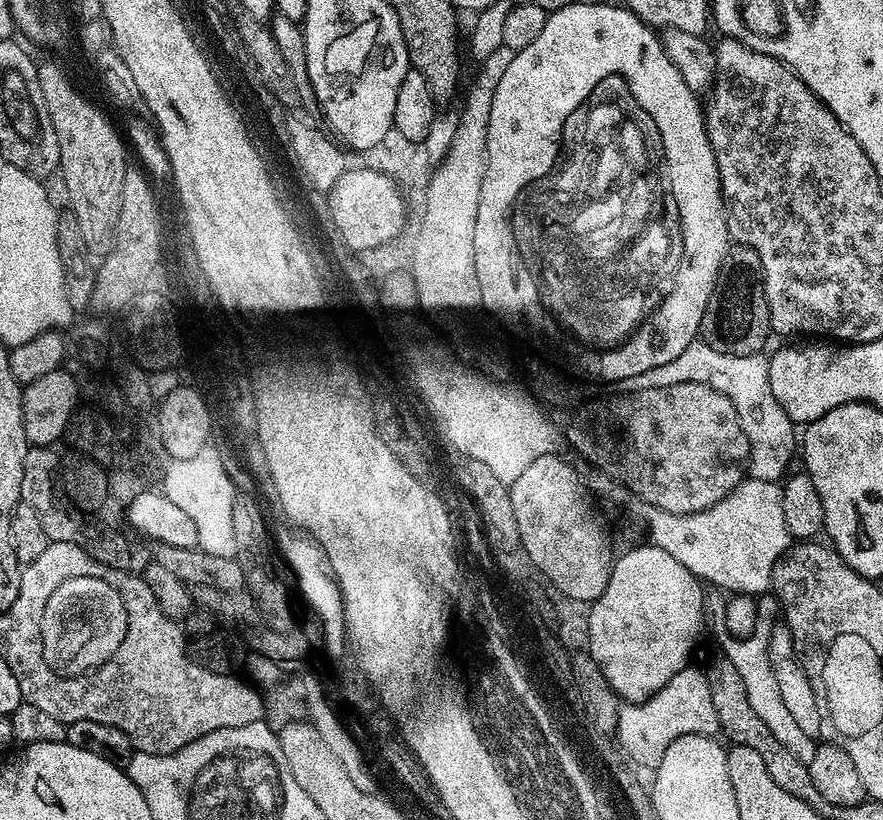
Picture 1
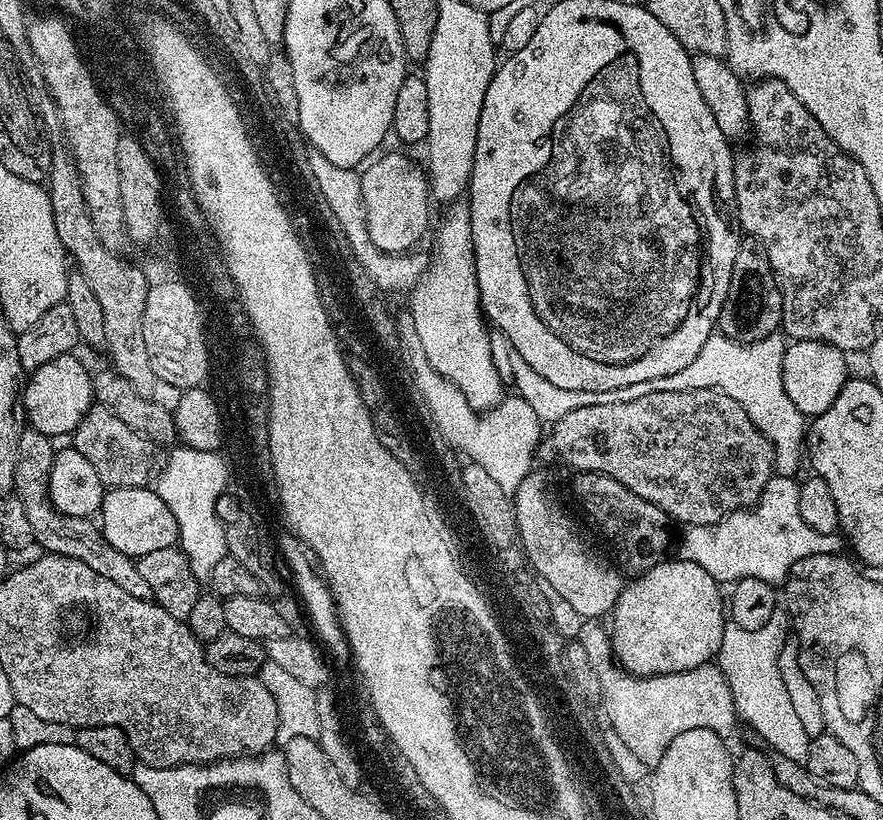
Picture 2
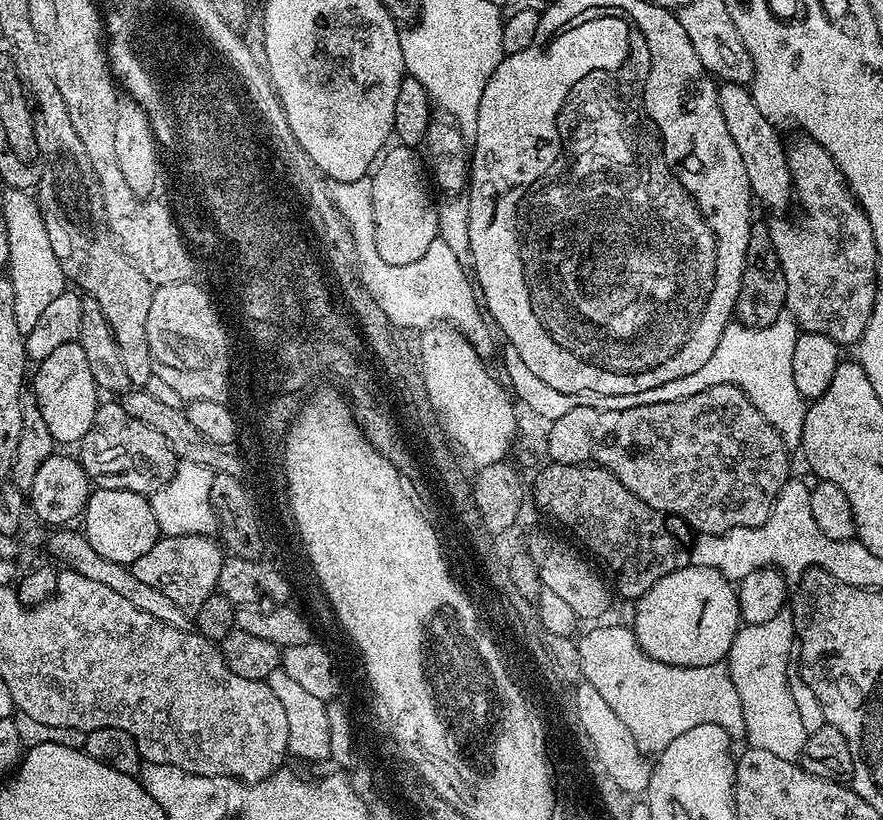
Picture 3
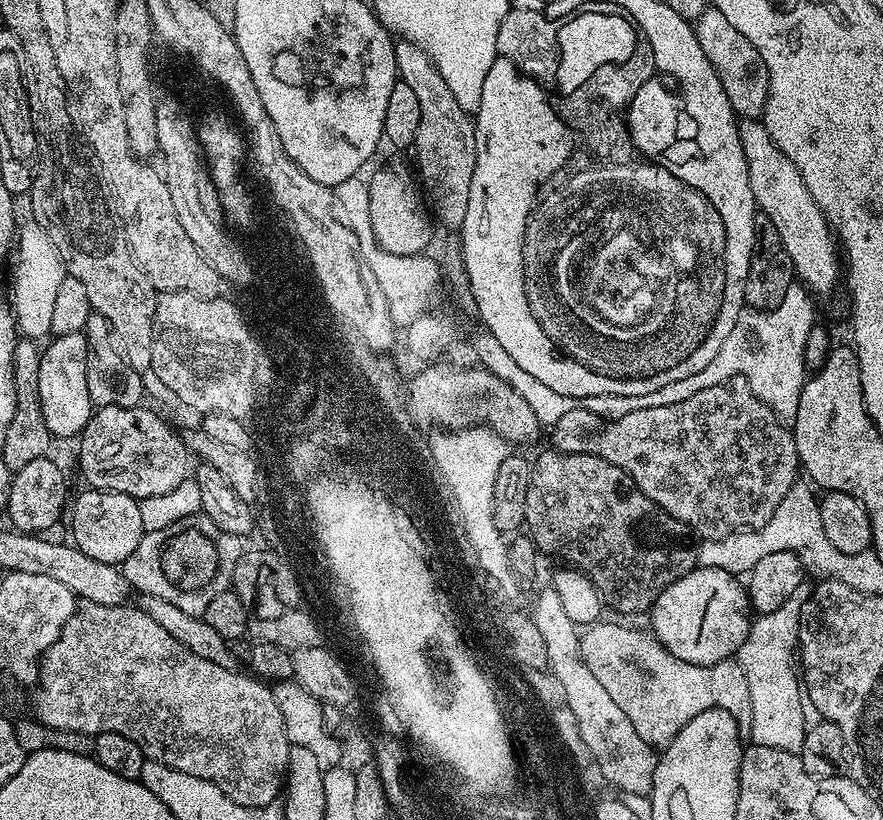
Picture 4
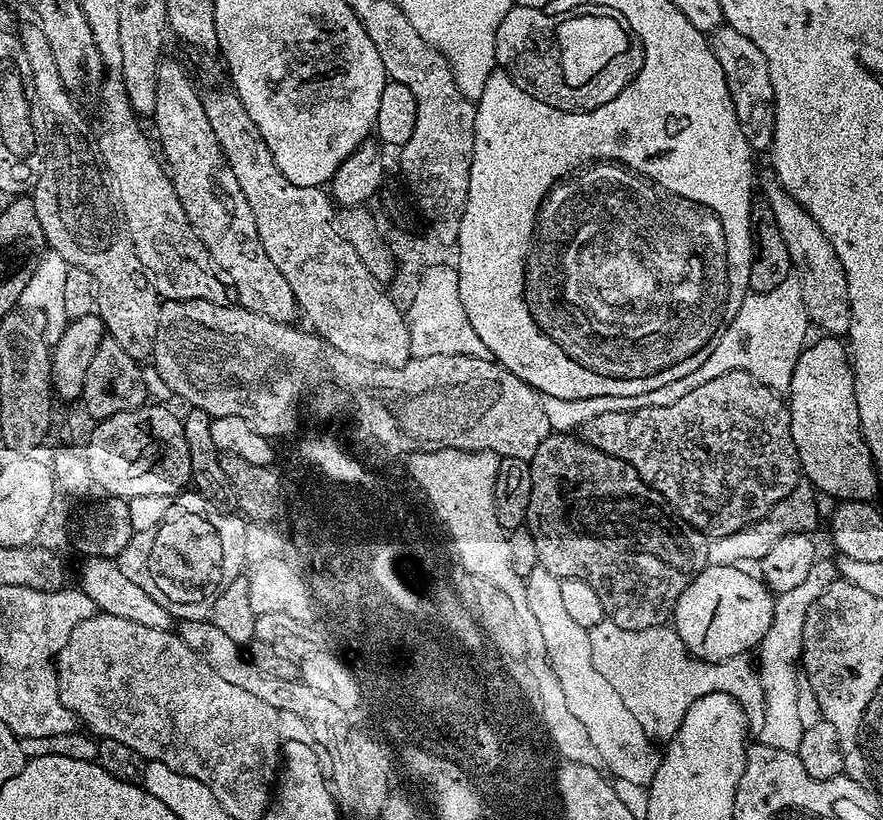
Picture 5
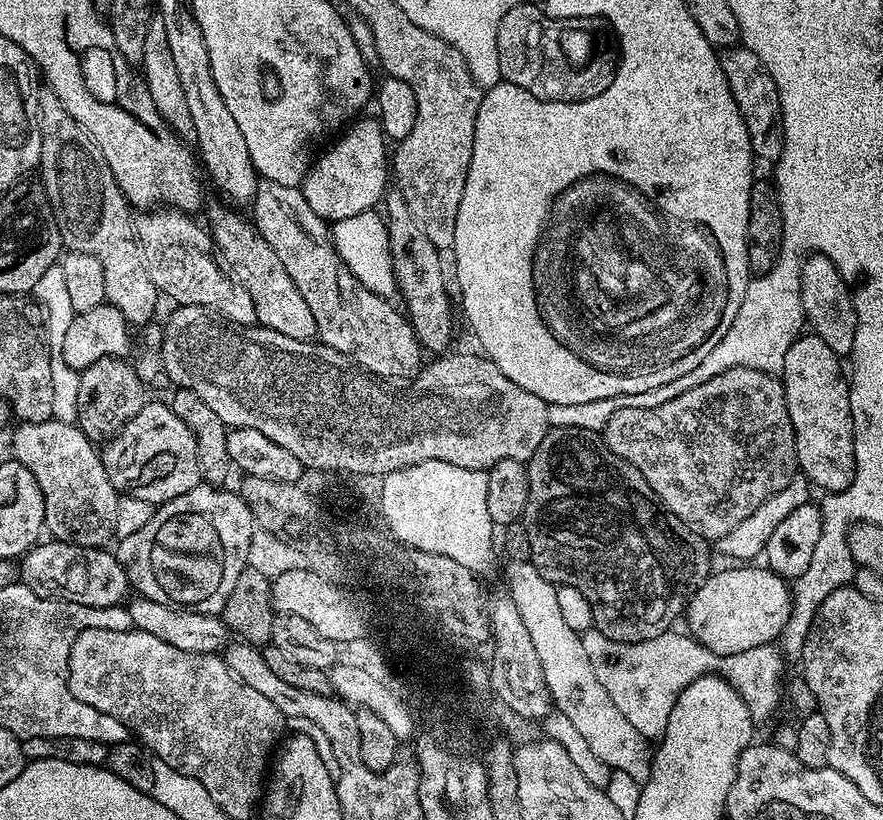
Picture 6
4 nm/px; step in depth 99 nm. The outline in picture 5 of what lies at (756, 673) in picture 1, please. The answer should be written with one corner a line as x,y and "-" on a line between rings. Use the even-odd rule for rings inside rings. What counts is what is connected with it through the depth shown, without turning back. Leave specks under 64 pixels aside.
817,558
803,582
775,597
774,616
758,649
758,671
764,695
764,721
758,740
766,746
774,746
774,750
795,753
798,742
802,742
806,720
800,717
800,684
796,681
801,663
802,622
806,622
806,610
810,610
812,603
825,592
826,586
833,584
837,578
837,561

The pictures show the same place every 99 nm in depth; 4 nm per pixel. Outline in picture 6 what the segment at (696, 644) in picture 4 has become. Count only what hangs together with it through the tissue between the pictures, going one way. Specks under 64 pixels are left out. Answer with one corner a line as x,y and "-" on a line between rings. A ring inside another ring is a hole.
728,566
732,568
724,568
713,571
707,578
706,582
702,582
700,589
692,595
691,600
688,601
688,607
686,609
686,625
687,631
691,635
695,636
696,640
702,645
706,646
706,650
710,650
714,654
719,656
725,656
726,654
742,654
742,650
754,650
754,646
762,646
763,644
770,644
779,641
780,636
784,633
784,627
786,622
790,618
792,613
792,589
789,581
783,580
778,574
774,574
766,566
759,566
760,568
752,568
756,566

